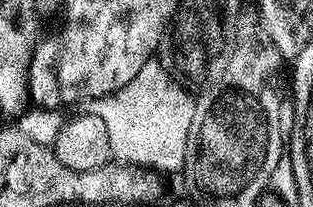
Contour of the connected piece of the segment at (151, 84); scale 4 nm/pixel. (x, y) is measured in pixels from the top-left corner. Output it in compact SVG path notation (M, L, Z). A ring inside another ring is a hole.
M156 58L145 62L143 69L131 77L123 89L119 89L110 95L104 95L95 103L95 113L107 125L107 141L111 141L113 150L112 158L122 165L136 167L138 169L152 169L157 173L165 171L180 172L185 166L185 142L187 141L187 129L191 125L191 95L184 86L172 79L163 64Z

